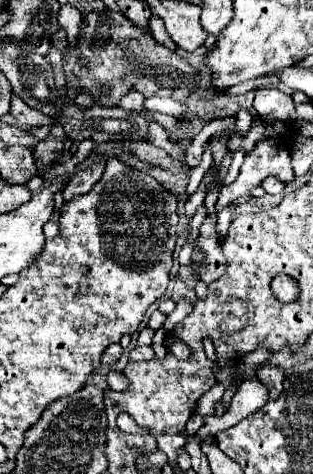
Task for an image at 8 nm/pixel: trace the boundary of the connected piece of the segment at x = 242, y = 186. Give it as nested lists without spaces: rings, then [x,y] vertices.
[[[280,137],[264,139],[256,145],[254,151],[246,153],[236,181],[232,185],[222,187],[218,203],[222,203],[224,207],[242,195],[248,195],[252,189],[260,187],[260,183],[270,175],[278,177],[286,185],[294,181],[294,169],[290,165],[290,155],[288,155],[284,139]]]

